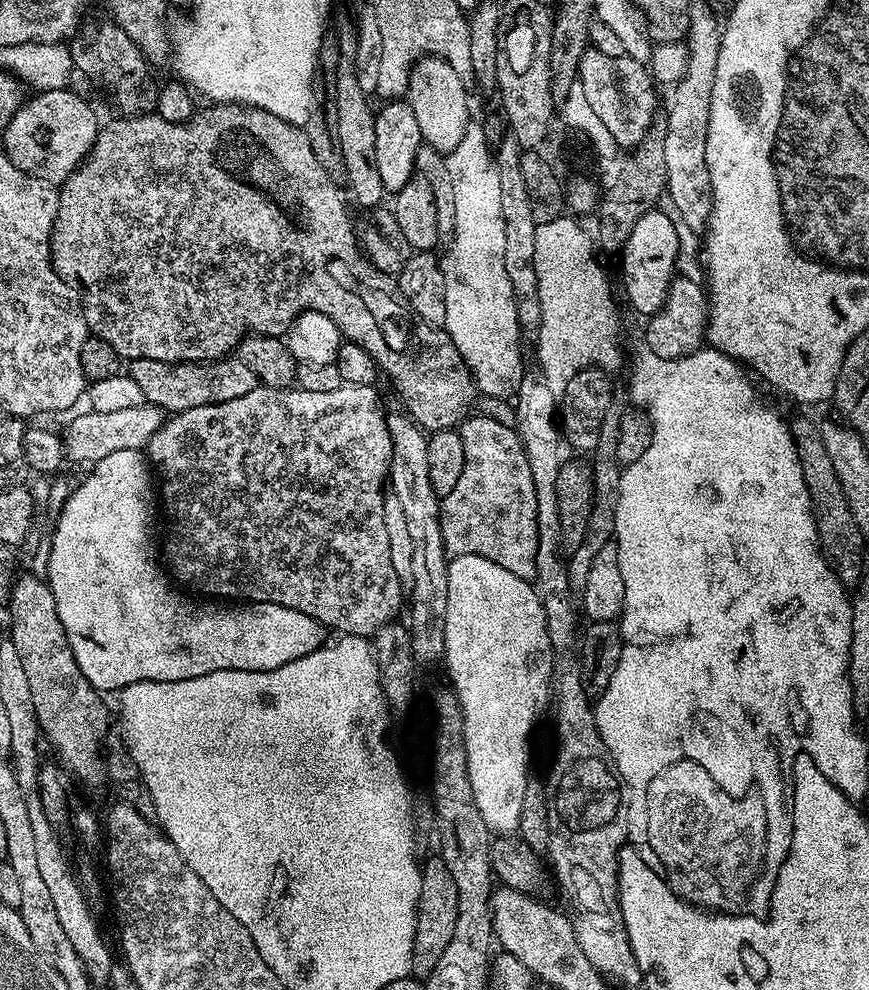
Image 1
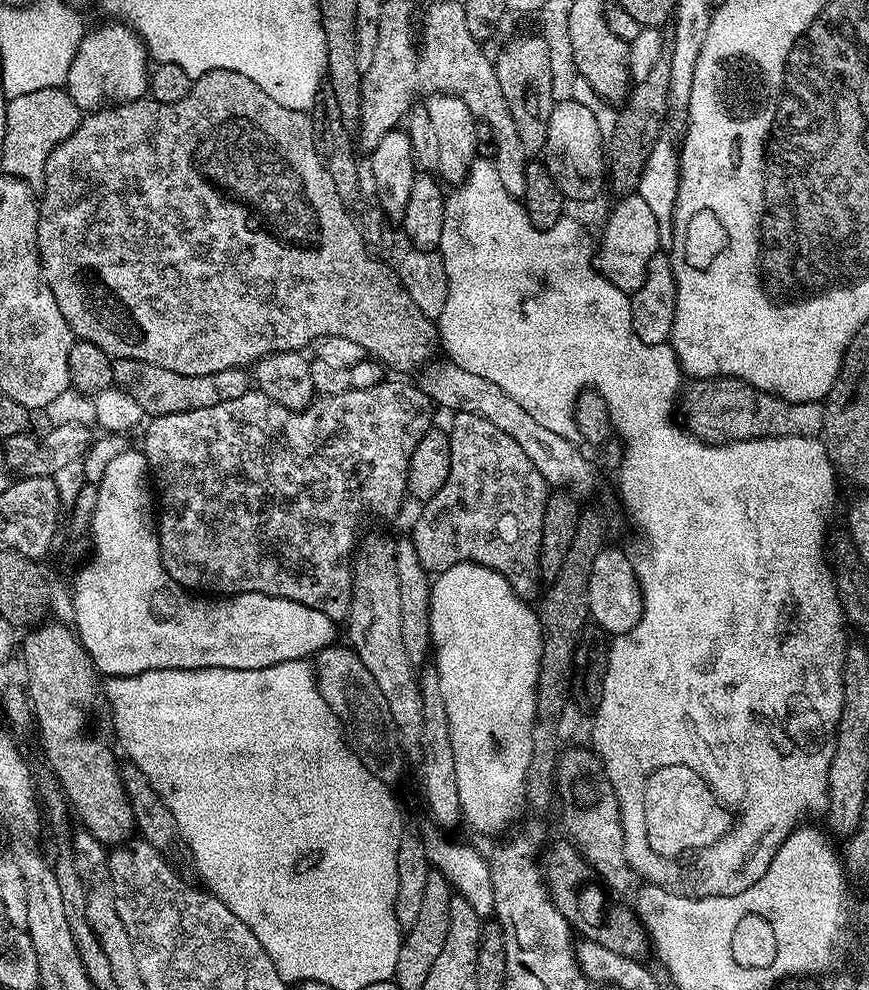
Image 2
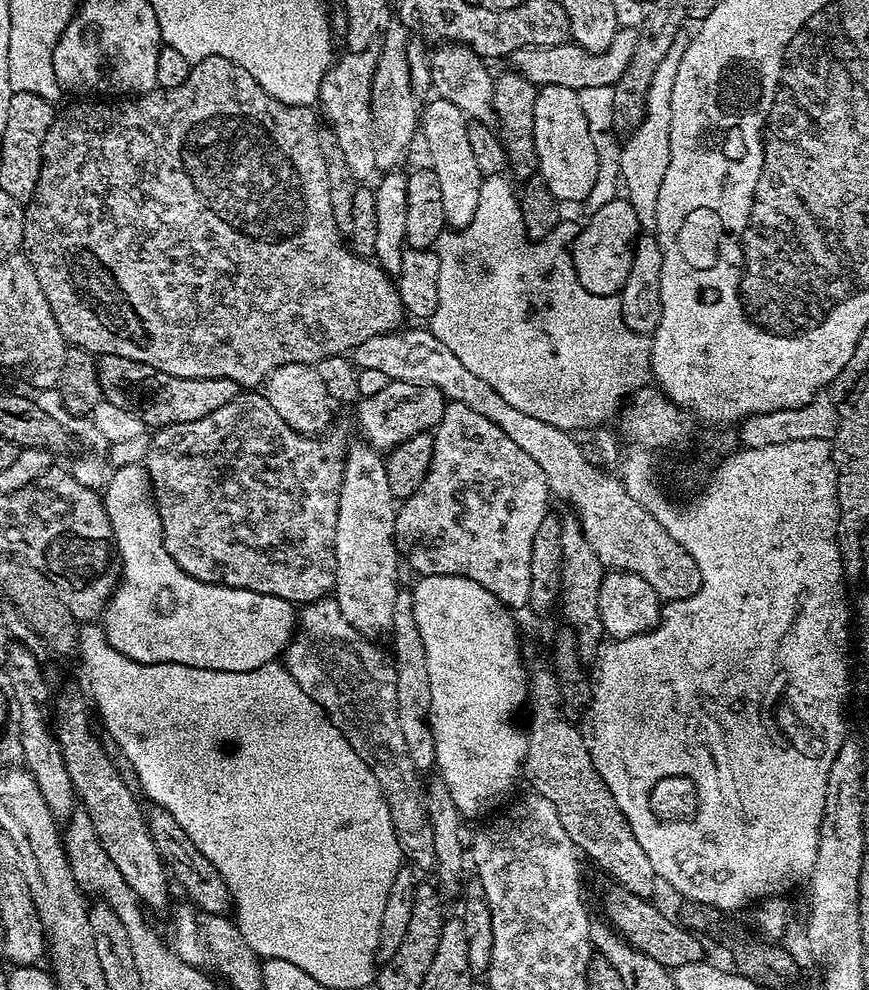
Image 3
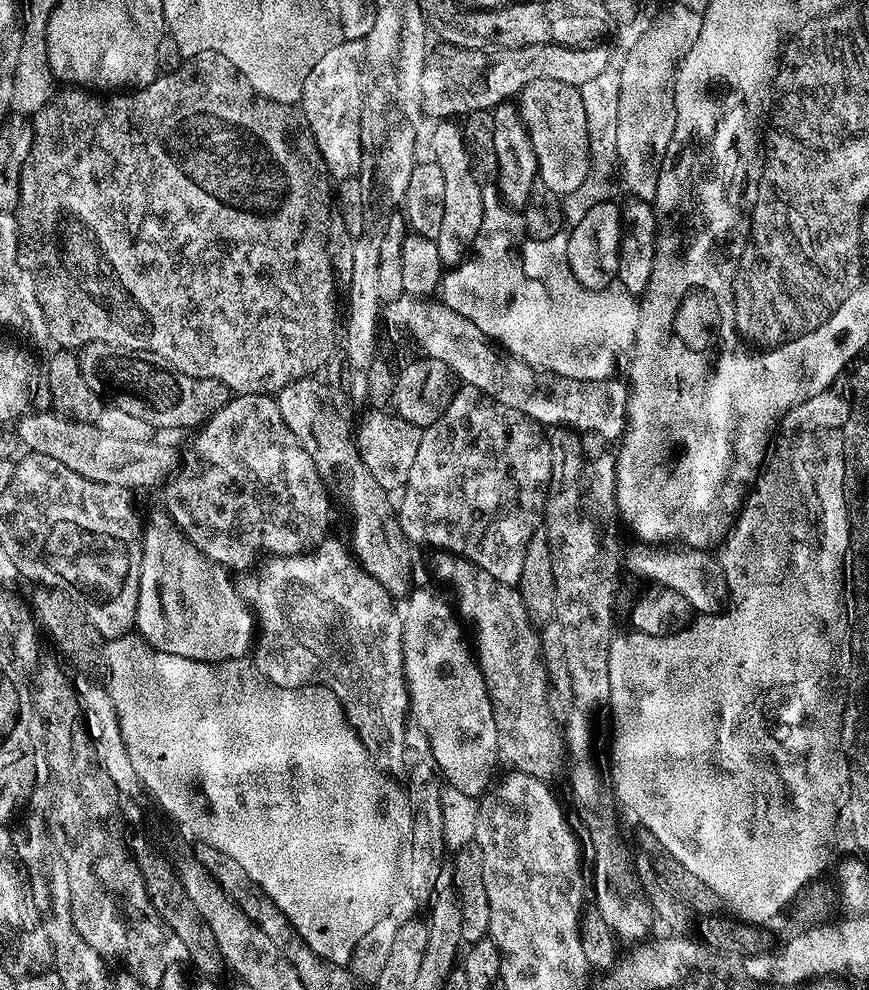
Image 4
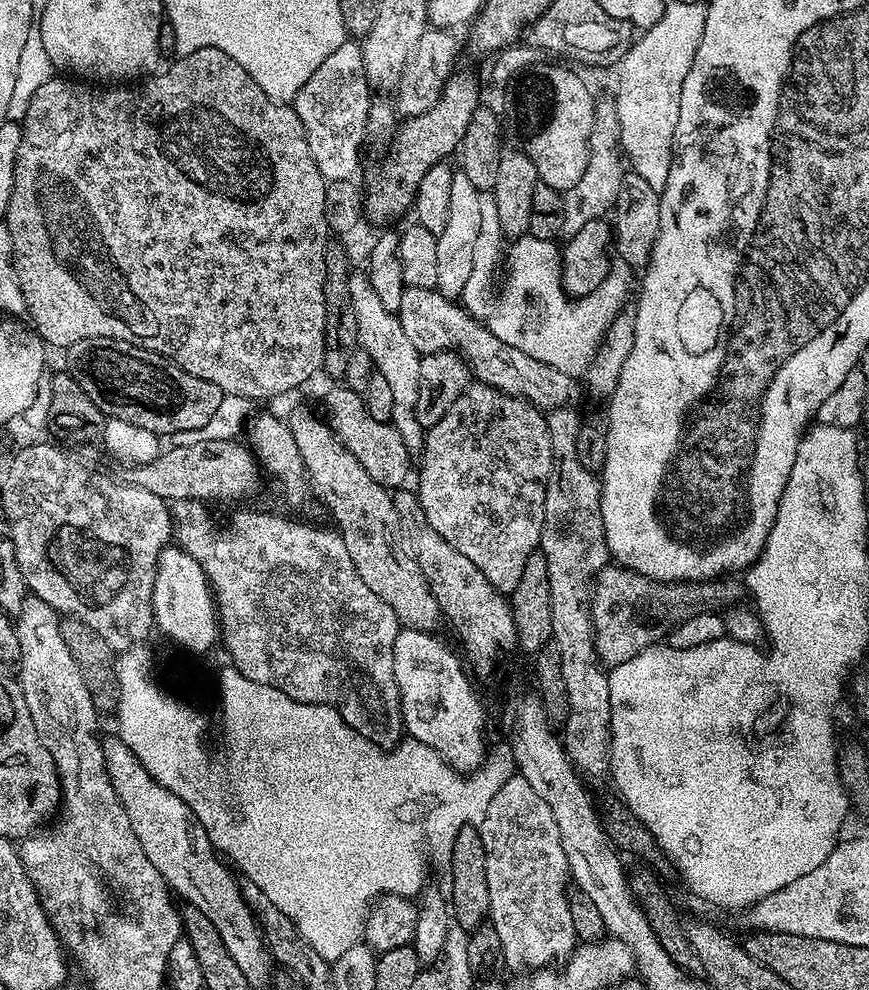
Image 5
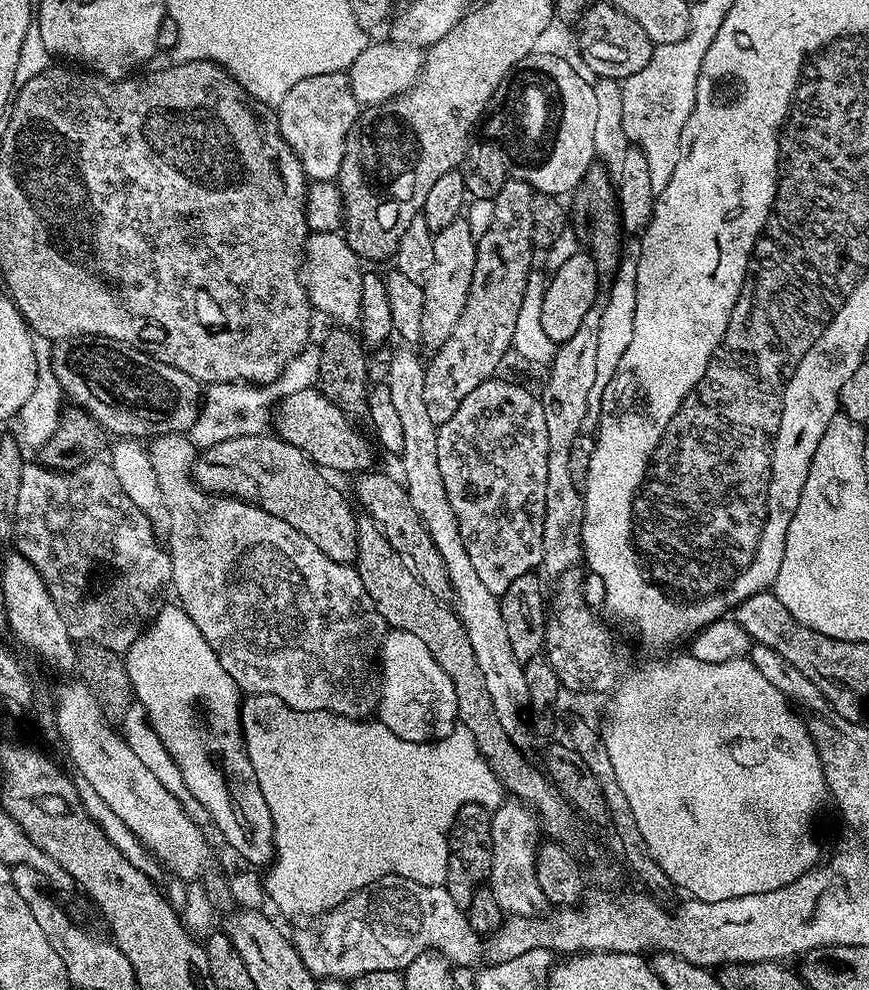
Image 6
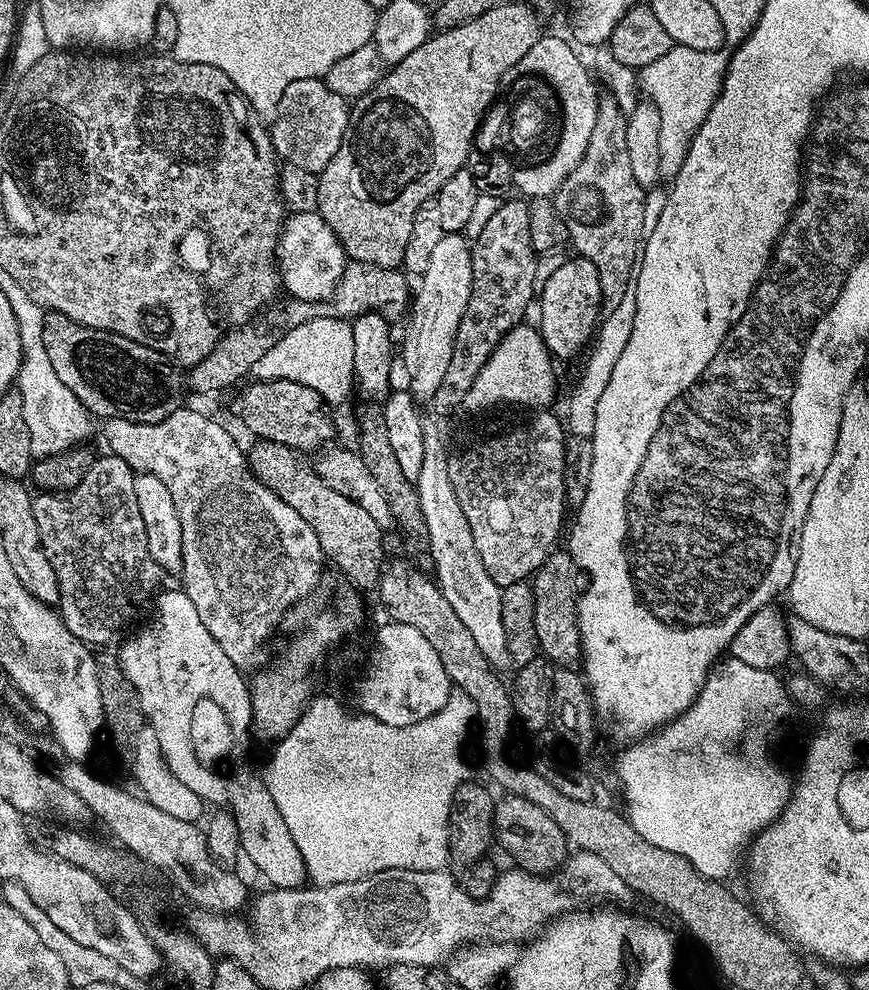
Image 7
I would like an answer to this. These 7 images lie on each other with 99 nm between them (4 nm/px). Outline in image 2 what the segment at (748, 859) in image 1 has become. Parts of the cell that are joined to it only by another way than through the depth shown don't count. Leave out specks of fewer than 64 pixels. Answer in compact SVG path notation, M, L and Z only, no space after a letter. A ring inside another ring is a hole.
M681 764L660 767L648 776L643 790L644 821L646 822L647 841L660 856L677 858L676 856L690 850L696 852L701 848L711 847L727 835L732 826L731 813L723 801L716 798L705 780L707 779L703 773L696 772L692 767Z

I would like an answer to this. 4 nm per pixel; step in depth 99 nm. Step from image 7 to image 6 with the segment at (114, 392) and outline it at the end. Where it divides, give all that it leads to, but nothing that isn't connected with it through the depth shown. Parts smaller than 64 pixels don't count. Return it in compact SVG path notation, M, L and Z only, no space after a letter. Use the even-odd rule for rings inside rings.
M75 336L69 340L57 340L52 345L52 369L54 370L54 378L58 378L58 386L60 391L64 393L69 401L73 400L77 409L86 411L101 424L105 432L116 438L155 438L164 436L166 433L179 432L187 433L193 426L195 420L200 414L202 385L194 378L190 378L190 374L186 374L182 370L178 370L174 366L170 366L166 362L158 362L158 358L154 358L150 353L138 350L134 346L130 346L126 342L118 342L114 338L102 338L101 336Z

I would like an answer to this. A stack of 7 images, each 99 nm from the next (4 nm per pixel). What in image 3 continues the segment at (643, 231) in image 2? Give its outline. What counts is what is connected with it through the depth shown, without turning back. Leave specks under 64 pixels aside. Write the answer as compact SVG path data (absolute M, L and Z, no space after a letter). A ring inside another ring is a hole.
M617 198L606 202L602 210L591 213L577 231L576 240L572 243L572 261L578 282L590 294L599 296L616 296L622 286L626 286L626 278L632 265L632 248L636 245L637 236L641 235L640 216L636 208L628 200Z

